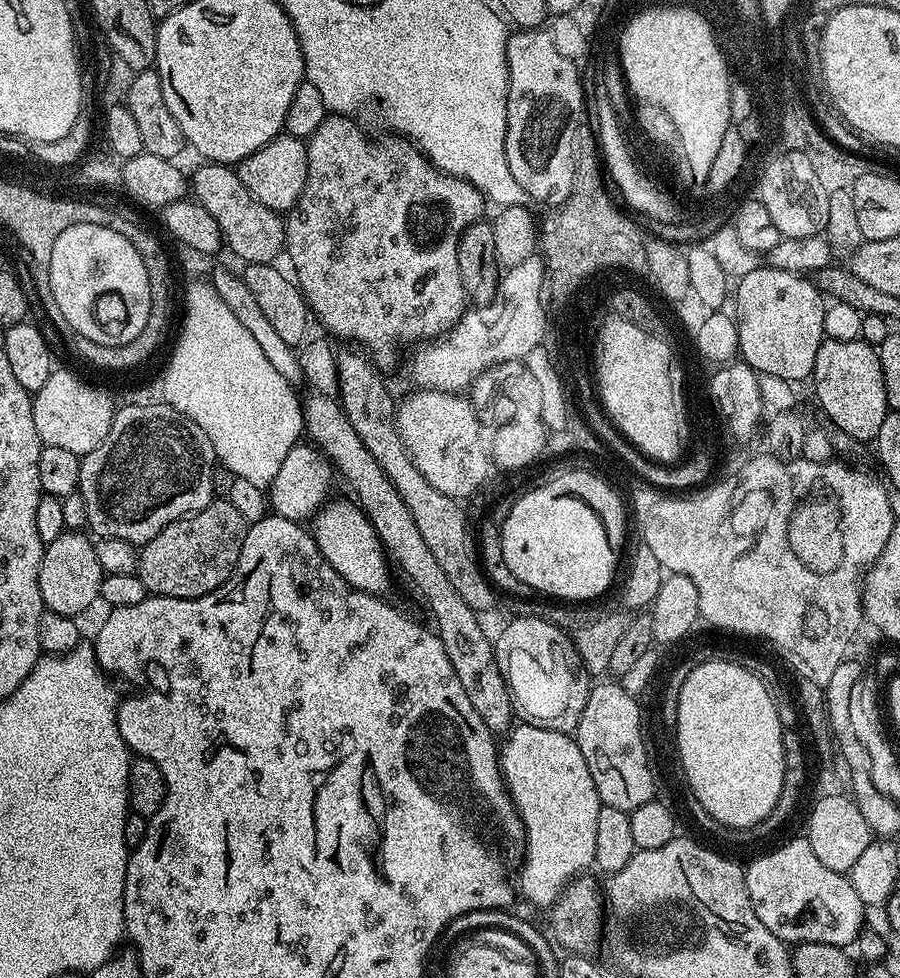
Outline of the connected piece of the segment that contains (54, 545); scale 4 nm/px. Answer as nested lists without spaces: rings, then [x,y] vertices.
[[[66,530],[45,547],[40,560],[38,586],[47,611],[76,618],[79,612],[86,611],[92,603],[100,600],[100,583],[105,574],[98,562],[95,543],[84,535],[80,530]]]

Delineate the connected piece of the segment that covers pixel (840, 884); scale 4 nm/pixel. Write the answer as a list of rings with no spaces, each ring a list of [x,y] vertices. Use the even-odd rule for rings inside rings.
[[[806,838],[792,840],[744,868],[744,881],[754,914],[778,939],[789,946],[833,944],[839,948],[855,945],[865,931],[866,902],[858,896],[849,877],[835,872],[822,862]]]

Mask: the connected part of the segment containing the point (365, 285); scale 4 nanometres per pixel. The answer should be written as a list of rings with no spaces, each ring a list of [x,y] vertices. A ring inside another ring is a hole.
[[[335,114],[325,115],[322,126],[318,126],[318,130],[314,130],[314,134],[307,137],[306,143],[308,146],[308,177],[306,178],[306,186],[302,190],[302,194],[298,198],[298,202],[293,206],[291,212],[287,213],[286,223],[284,226],[284,243],[286,245],[286,260],[292,263],[291,271],[294,273],[294,279],[299,287],[300,293],[304,296],[305,302],[308,303],[311,315],[320,319],[320,324],[328,332],[333,332],[340,340],[365,340],[366,343],[372,347],[372,352],[380,360],[388,360],[396,352],[396,340],[418,340],[416,342],[428,342],[433,338],[439,338],[444,333],[449,332],[451,328],[456,325],[464,316],[466,311],[466,297],[464,294],[464,287],[462,286],[462,274],[458,270],[458,246],[460,245],[460,236],[464,230],[475,224],[477,220],[485,215],[486,201],[482,193],[474,187],[470,182],[466,182],[457,176],[451,176],[449,172],[443,172],[440,168],[435,168],[425,158],[423,152],[407,138],[388,138],[392,140],[368,140],[369,133],[357,121],[350,116],[337,116]]]

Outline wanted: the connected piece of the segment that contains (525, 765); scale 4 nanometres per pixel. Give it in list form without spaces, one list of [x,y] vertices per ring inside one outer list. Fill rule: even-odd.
[[[521,723],[507,733],[506,739],[508,741],[502,744],[498,759],[512,802],[520,809],[526,833],[526,855],[519,869],[521,872],[520,880],[518,876],[518,892],[530,903],[547,909],[555,904],[560,893],[583,873],[580,872],[583,868],[593,867],[594,830],[598,830],[598,810],[602,807],[600,796],[596,793],[594,778],[590,774],[586,758],[569,733]]]

